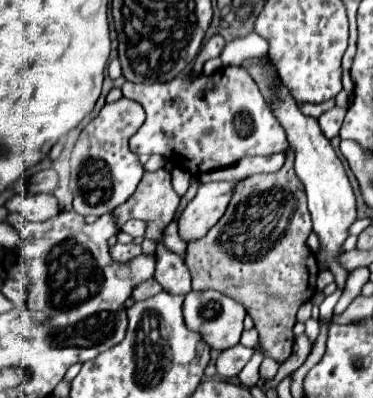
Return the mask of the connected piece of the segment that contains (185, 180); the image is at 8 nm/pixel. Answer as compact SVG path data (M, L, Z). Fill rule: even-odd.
M176 167L174 171L172 171L172 183L174 183L174 191L182 197L184 193L186 193L186 189L190 187L190 177L192 175L188 175L188 171L184 171L184 169L180 169L180 167Z

